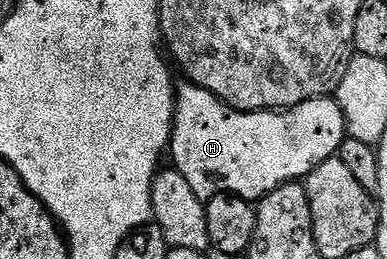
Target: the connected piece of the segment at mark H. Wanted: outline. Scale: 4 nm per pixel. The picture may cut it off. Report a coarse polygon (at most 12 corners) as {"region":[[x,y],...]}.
{"region":[[182,81],[168,155],[257,201],[347,137],[337,98],[238,111]]}

